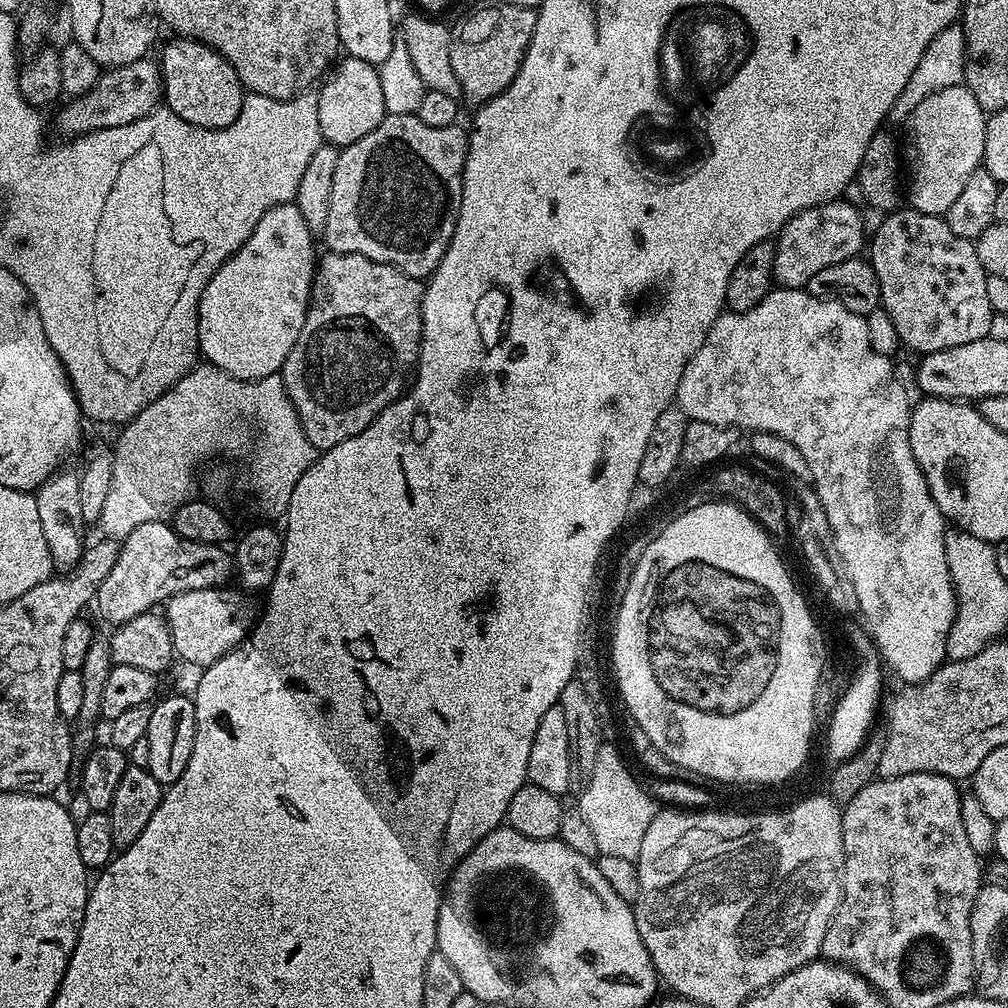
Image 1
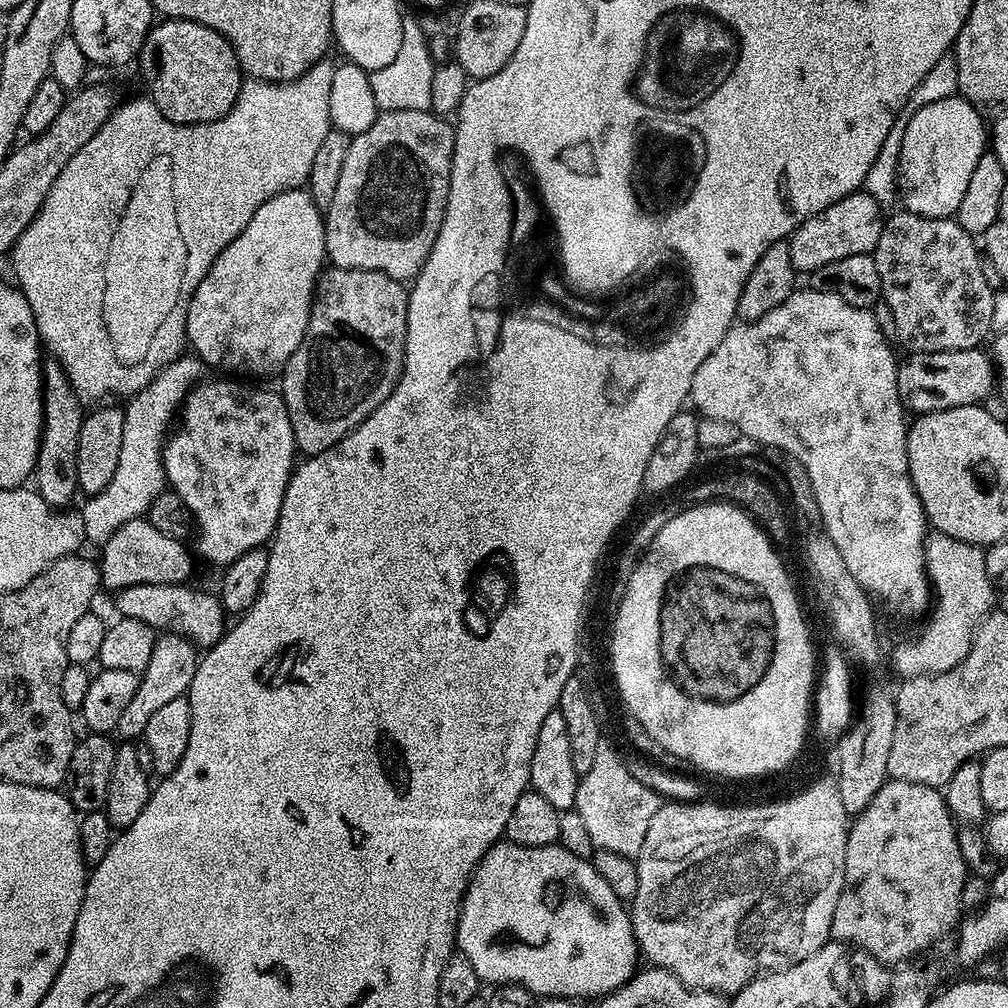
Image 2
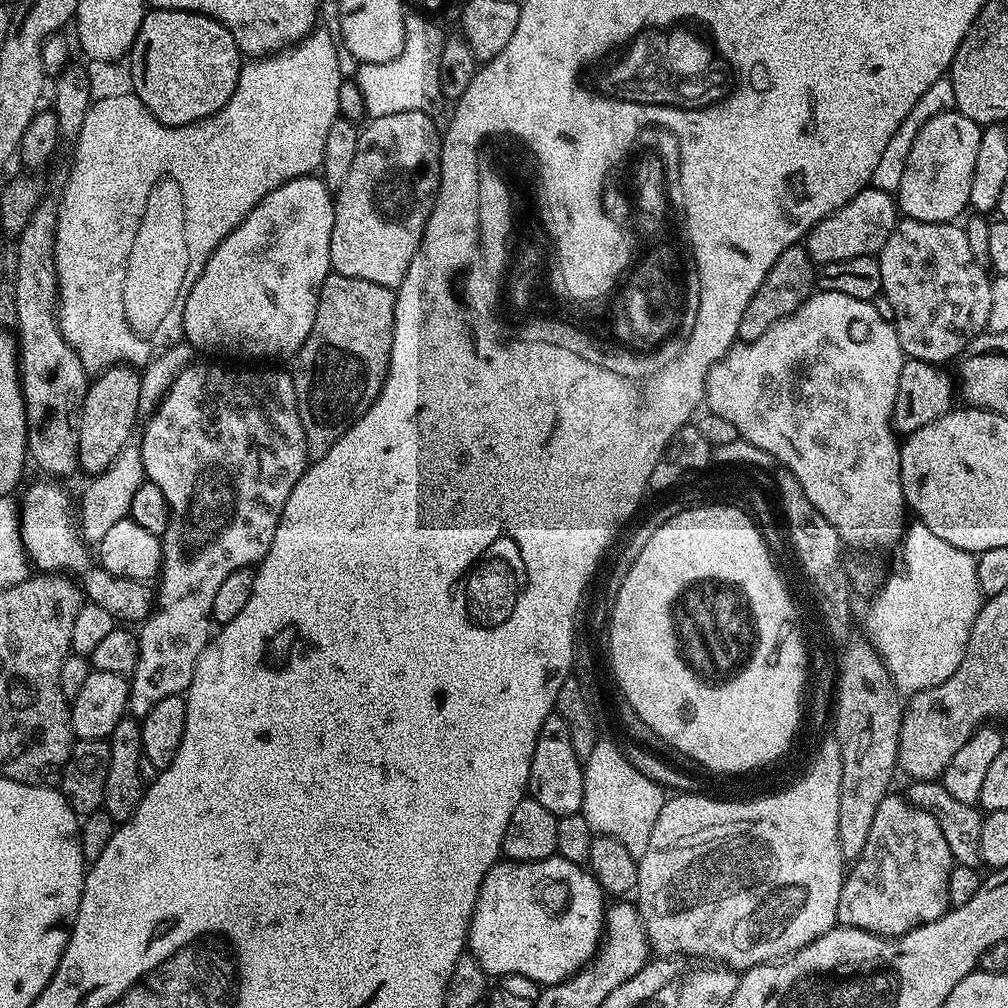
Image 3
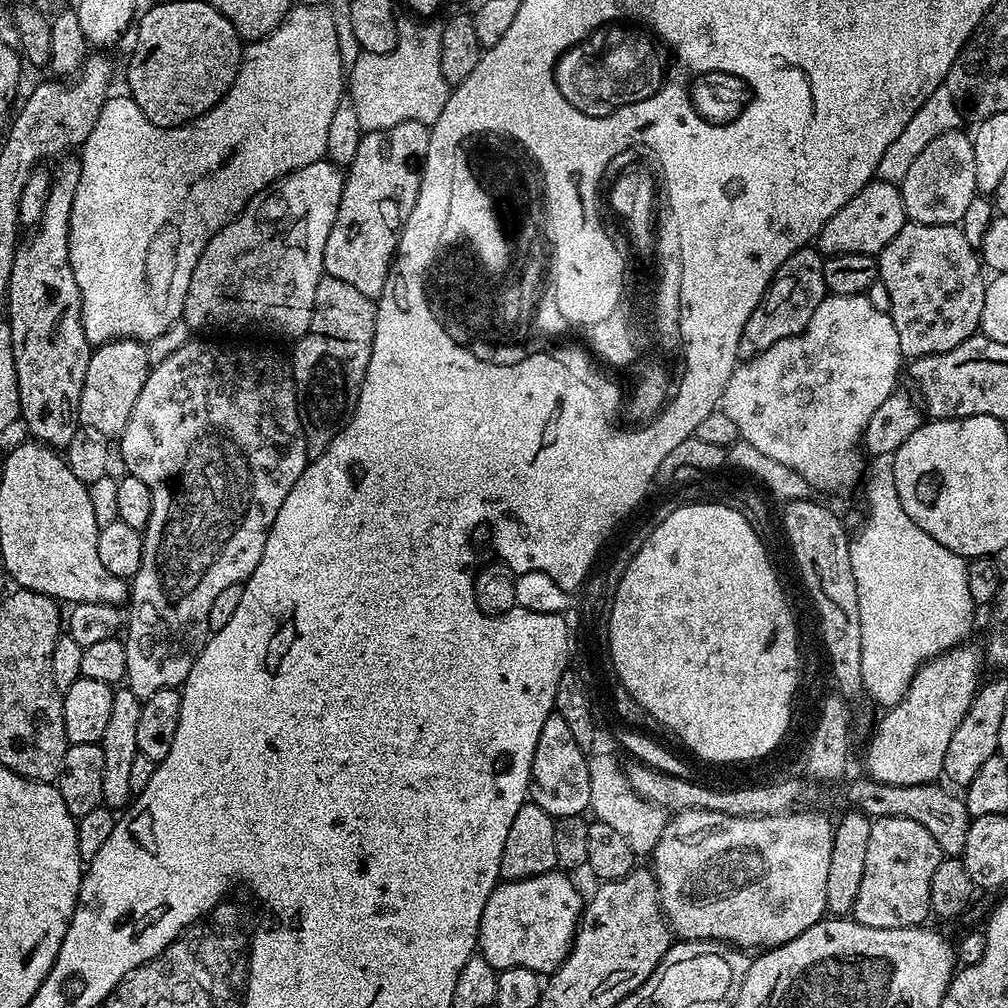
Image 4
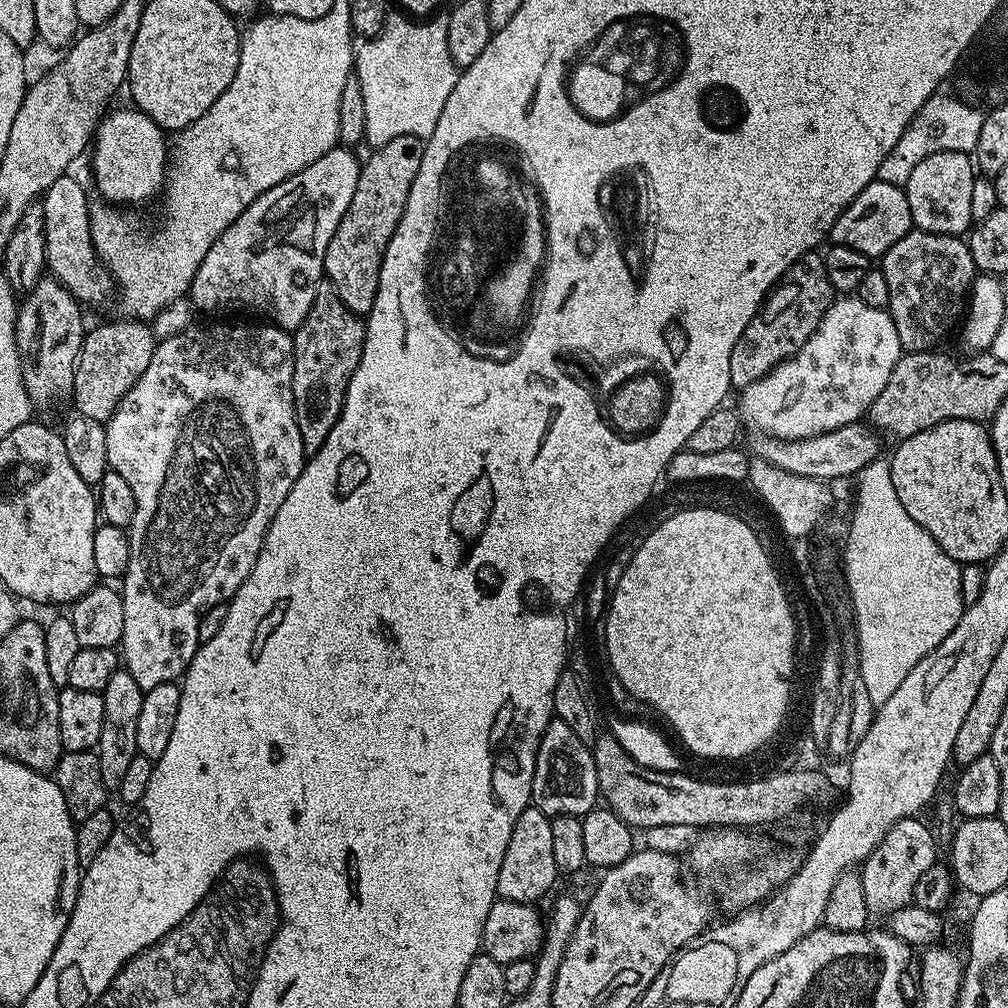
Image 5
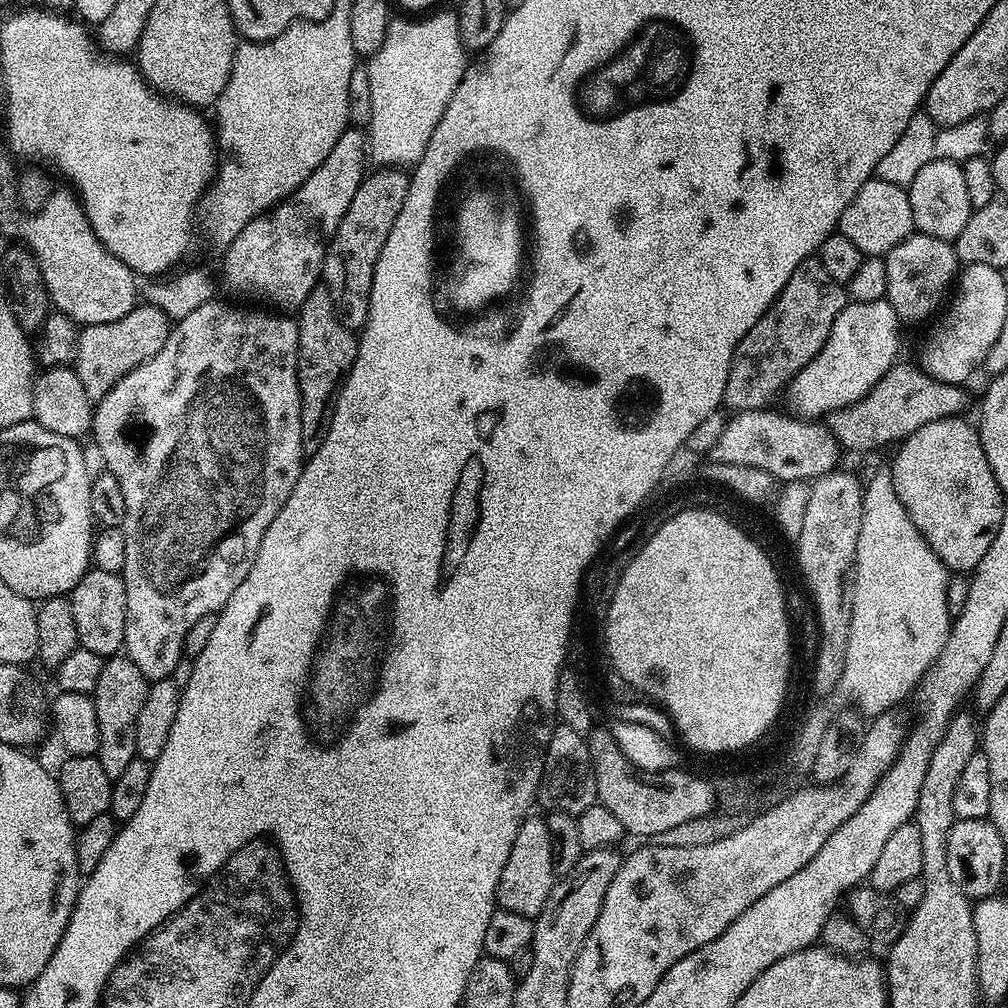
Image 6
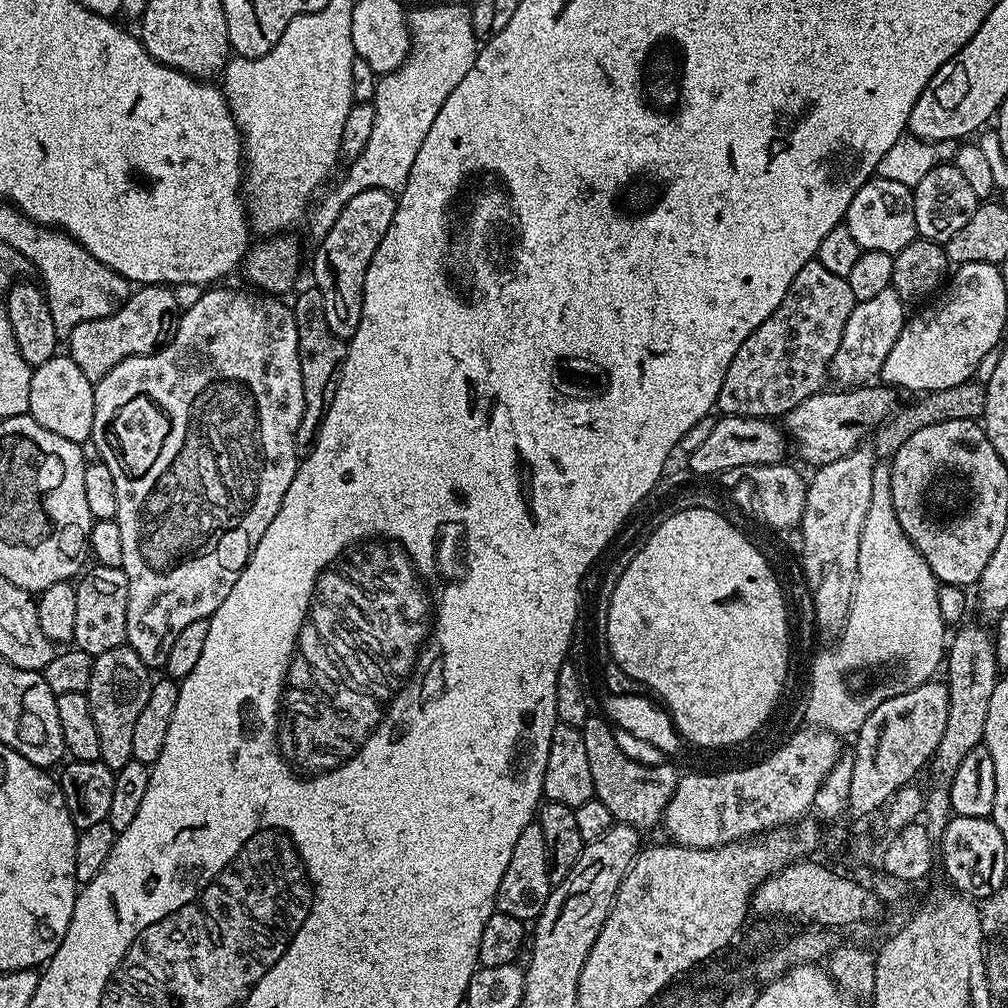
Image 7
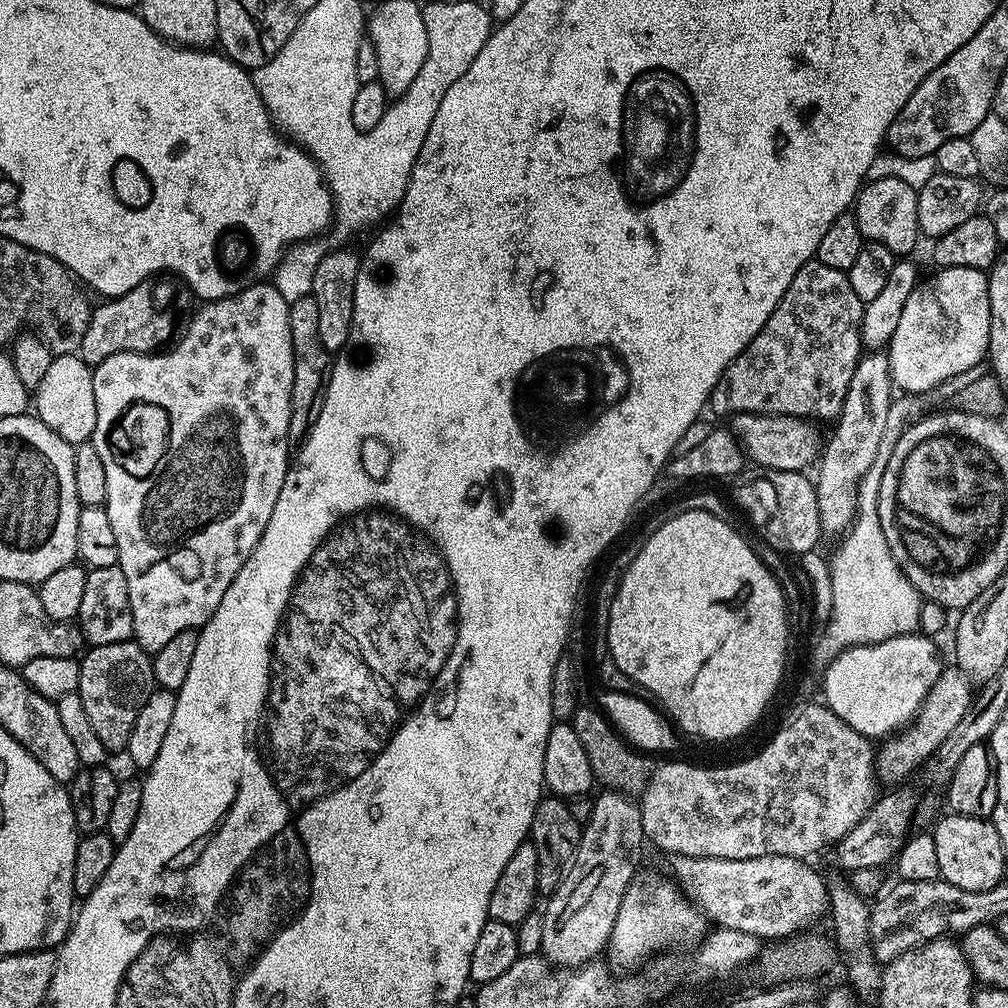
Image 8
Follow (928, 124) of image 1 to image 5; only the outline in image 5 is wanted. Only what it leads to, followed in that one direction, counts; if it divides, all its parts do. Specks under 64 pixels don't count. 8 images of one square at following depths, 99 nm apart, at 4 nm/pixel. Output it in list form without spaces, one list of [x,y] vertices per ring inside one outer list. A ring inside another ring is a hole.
[[[946,150],[938,154],[930,154],[930,158],[918,162],[917,168],[910,173],[910,178],[902,186],[906,198],[910,202],[913,225],[921,232],[933,232],[934,234],[946,234],[947,236],[960,236],[967,233],[974,224],[970,214],[970,198],[974,191],[976,179],[978,179],[978,176],[974,171],[973,157],[966,152]]]

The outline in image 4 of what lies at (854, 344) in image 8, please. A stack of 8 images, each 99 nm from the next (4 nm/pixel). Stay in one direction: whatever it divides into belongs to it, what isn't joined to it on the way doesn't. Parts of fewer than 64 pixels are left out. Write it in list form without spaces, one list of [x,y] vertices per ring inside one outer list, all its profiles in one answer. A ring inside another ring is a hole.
[[[812,246],[799,248],[790,254],[790,258],[786,258],[786,262],[782,262],[754,314],[750,314],[750,318],[746,318],[746,326],[742,326],[742,338],[738,338],[738,357],[741,361],[752,360],[770,350],[774,342],[782,342],[782,338],[797,336],[806,330],[810,318],[814,318],[814,310],[818,310],[826,295],[824,262],[825,257]]]

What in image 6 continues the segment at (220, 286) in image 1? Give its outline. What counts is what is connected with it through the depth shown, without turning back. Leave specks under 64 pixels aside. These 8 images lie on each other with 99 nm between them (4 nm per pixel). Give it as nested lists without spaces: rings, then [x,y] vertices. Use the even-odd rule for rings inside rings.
[[[349,126],[345,128],[344,133],[338,138],[338,142],[334,142],[334,150],[330,150],[330,154],[326,154],[326,158],[322,162],[322,166],[318,166],[318,170],[314,170],[314,174],[310,174],[310,178],[306,178],[306,182],[302,182],[302,186],[298,186],[287,198],[281,200],[269,212],[264,212],[258,218],[254,218],[254,222],[250,222],[246,226],[246,230],[242,230],[242,234],[238,234],[238,238],[234,238],[228,243],[227,248],[223,249],[224,256],[224,280],[222,276],[222,284],[229,288],[232,292],[237,292],[240,296],[245,296],[245,301],[259,302],[264,306],[275,306],[280,310],[296,310],[299,309],[302,302],[306,302],[306,294],[310,294],[310,290],[321,279],[322,269],[324,266],[324,251],[328,248],[328,242],[336,232],[338,222],[342,222],[342,214],[346,214],[346,210],[350,206],[350,202],[354,199],[354,194],[358,194],[358,186],[365,178],[366,167],[364,168],[364,160],[366,164],[366,136],[359,127]]]

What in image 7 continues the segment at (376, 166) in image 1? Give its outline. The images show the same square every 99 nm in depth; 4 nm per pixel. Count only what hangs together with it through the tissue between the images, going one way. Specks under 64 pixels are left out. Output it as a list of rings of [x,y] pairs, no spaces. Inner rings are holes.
[[[385,189],[362,190],[346,202],[337,221],[315,245],[316,253],[312,256],[314,287],[322,294],[326,306],[326,326],[330,326],[332,333],[342,341],[351,340],[358,330],[358,322],[362,322],[366,270],[370,258],[374,258],[374,250],[378,250],[378,242],[386,238],[386,230],[390,230],[390,222],[394,222],[396,201],[397,197]]]

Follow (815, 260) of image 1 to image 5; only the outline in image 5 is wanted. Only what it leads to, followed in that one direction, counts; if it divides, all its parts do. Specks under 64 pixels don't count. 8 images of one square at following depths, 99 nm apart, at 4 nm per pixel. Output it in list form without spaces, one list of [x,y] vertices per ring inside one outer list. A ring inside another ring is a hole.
[[[872,180],[838,214],[838,222],[834,222],[830,233],[832,244],[841,244],[850,250],[858,250],[858,254],[869,258],[882,258],[894,242],[898,242],[907,232],[913,231],[910,202],[906,198],[903,187],[899,184]]]

